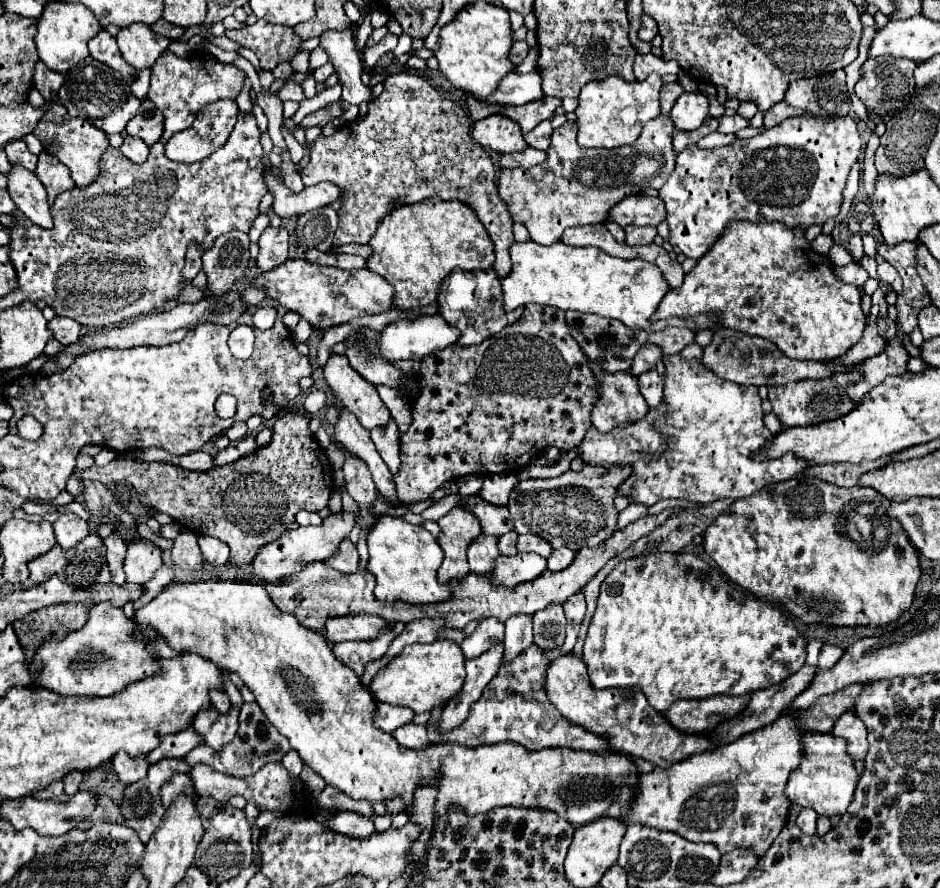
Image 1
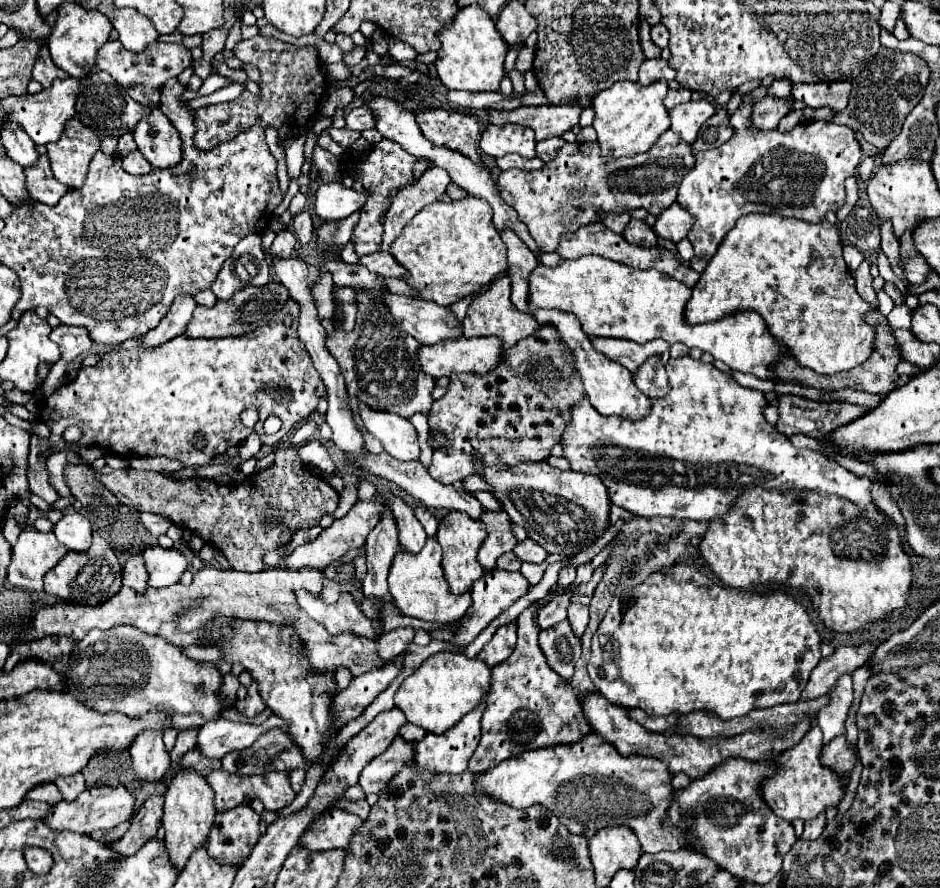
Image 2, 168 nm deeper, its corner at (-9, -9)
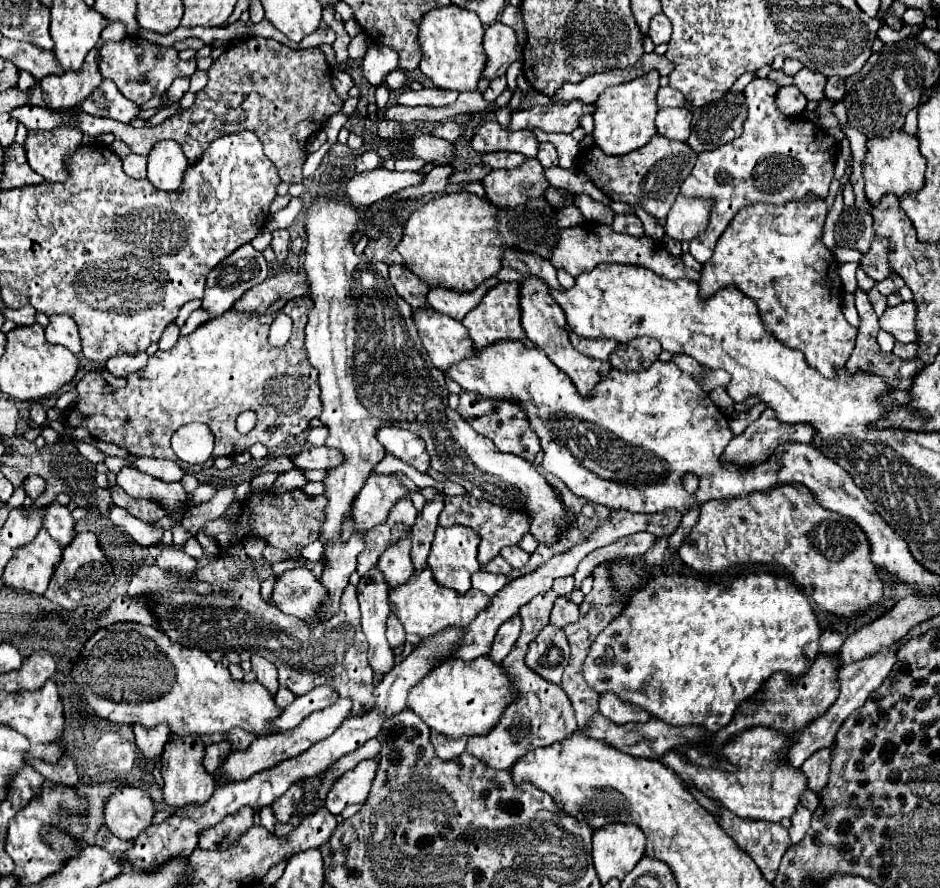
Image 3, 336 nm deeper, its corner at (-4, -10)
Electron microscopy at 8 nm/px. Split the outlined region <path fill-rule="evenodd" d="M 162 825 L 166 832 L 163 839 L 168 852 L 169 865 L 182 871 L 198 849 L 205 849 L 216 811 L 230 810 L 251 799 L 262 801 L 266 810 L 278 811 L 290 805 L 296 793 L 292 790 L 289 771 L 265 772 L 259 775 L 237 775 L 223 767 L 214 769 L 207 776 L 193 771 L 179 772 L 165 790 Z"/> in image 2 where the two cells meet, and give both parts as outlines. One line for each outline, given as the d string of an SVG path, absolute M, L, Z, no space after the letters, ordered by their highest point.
M223 767L207 774L206 781L213 790L216 811L230 810L251 799L262 801L266 810L278 811L290 805L296 793L292 790L289 771L265 772L259 775L237 775L227 772Z
M179 772L165 790L164 817L162 825L166 832L163 839L165 849L168 852L169 865L173 869L182 871L188 860L198 849L205 849L216 808L213 801L213 790L206 781L206 777L193 773Z

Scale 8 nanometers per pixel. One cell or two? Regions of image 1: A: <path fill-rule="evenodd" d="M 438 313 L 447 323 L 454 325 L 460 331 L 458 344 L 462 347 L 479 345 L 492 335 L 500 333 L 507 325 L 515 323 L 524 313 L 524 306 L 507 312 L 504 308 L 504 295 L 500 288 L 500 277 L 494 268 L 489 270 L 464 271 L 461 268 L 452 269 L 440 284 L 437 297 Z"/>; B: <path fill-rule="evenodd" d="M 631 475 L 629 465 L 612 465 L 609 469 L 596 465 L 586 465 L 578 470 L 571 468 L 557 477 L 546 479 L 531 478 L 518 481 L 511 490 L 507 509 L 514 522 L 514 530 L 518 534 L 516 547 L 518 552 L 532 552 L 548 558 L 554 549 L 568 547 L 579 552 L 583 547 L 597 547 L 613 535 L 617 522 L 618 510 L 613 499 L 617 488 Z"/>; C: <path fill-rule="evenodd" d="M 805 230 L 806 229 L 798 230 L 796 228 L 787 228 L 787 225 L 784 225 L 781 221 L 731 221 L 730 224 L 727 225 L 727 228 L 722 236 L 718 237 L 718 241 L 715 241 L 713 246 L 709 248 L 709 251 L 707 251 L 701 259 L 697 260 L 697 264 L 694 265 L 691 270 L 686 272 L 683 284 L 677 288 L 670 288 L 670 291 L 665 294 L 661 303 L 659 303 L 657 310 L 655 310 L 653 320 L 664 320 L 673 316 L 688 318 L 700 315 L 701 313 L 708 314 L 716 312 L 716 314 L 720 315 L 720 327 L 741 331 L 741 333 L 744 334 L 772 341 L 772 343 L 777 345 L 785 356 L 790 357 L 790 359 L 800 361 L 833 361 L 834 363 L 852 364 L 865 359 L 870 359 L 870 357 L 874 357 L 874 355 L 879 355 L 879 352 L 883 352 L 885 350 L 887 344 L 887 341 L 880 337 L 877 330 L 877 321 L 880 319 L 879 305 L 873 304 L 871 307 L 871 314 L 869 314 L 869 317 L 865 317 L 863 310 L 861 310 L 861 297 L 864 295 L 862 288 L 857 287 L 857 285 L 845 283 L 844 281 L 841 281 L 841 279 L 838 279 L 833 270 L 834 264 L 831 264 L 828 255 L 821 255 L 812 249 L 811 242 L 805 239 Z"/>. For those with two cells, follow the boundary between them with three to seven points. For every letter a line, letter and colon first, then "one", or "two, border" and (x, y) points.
A: one
B: two, border (518, 534), (536, 534), (543, 538), (553, 549)
C: two, border (866, 318), (863, 335), (844, 354), (832, 360)

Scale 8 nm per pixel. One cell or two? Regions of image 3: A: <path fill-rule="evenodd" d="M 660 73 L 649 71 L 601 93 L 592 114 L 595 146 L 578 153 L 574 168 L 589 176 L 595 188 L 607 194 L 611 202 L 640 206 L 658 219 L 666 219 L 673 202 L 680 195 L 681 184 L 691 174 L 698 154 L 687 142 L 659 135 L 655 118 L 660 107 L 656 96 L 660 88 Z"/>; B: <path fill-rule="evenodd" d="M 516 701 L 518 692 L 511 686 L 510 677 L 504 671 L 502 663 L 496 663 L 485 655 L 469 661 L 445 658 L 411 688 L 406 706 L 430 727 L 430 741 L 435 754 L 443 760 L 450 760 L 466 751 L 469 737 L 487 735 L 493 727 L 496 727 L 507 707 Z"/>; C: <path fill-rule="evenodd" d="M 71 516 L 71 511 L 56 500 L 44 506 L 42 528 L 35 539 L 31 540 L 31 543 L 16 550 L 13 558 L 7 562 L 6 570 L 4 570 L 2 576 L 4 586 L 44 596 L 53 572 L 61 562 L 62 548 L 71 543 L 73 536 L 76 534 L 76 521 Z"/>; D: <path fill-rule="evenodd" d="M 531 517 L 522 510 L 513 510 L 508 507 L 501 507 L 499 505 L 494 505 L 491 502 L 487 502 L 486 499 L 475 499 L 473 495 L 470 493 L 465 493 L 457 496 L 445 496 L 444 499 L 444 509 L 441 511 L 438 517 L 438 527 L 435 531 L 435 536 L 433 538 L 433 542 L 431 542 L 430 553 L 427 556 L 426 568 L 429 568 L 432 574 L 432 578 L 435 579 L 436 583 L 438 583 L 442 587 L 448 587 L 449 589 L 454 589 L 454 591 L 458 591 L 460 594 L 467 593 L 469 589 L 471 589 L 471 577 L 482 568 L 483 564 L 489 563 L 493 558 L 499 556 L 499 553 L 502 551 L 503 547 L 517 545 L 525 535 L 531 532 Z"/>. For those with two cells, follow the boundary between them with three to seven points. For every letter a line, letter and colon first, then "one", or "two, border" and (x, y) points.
A: two, border (656, 132), (646, 145), (625, 154), (606, 154), (595, 144)
B: two, border (430, 730), (433, 729), (447, 738), (455, 739), (460, 736), (467, 738)
C: two, border (42, 528), (52, 538), (62, 547)
D: two, border (438, 526), (454, 524), (468, 526), (479, 538), (477, 560), (481, 565)

